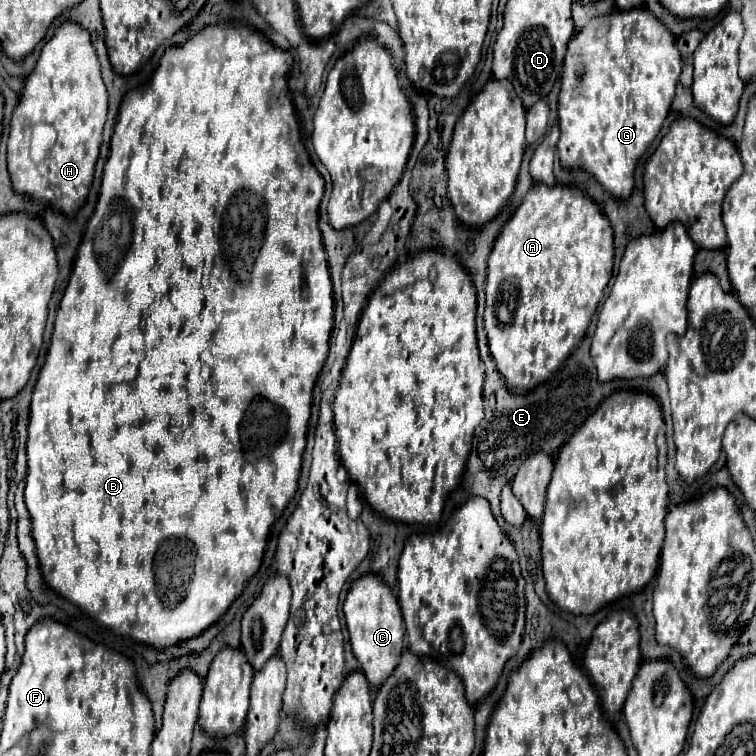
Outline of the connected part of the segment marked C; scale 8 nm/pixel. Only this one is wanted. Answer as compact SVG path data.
M366 573L356 579L344 601L344 615L350 633L350 643L362 671L372 687L380 683L394 671L404 649L404 621L398 607L398 599L392 587L376 573Z

